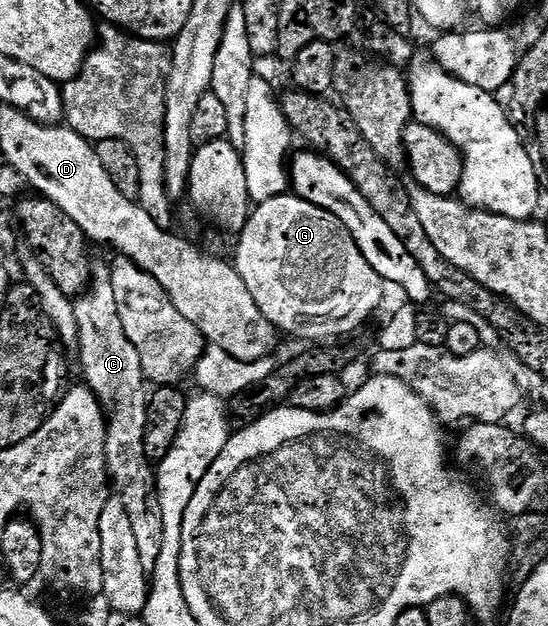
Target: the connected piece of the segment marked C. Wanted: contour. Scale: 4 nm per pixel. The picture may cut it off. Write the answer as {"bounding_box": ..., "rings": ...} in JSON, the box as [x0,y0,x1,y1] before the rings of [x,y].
{"bounding_box":[75,264,163,575],"rings":[[[94,264],[93,280],[87,291],[75,301],[75,319],[79,323],[79,354],[81,353],[81,369],[85,372],[84,384],[97,396],[102,409],[107,414],[105,426],[105,454],[109,464],[109,473],[115,484],[118,496],[127,507],[127,515],[131,518],[135,539],[138,540],[139,559],[143,559],[145,572],[152,575],[159,563],[159,551],[163,551],[163,507],[159,503],[157,475],[154,462],[147,459],[145,436],[147,435],[147,411],[149,410],[150,390],[145,390],[147,378],[143,371],[143,363],[139,363],[139,351],[135,351],[135,343],[127,339],[127,331],[123,331],[123,319],[119,319],[119,307],[115,303],[115,287],[111,287],[110,266]]]}

